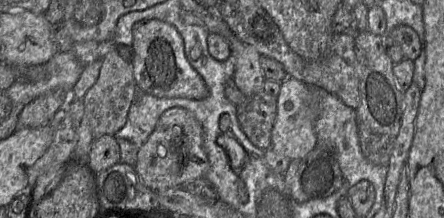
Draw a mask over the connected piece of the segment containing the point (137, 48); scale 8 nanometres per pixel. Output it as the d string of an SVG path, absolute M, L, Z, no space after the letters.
M158 19L141 21L132 28L133 75L139 93L158 98L204 99L209 90L185 54L184 40L177 28Z

